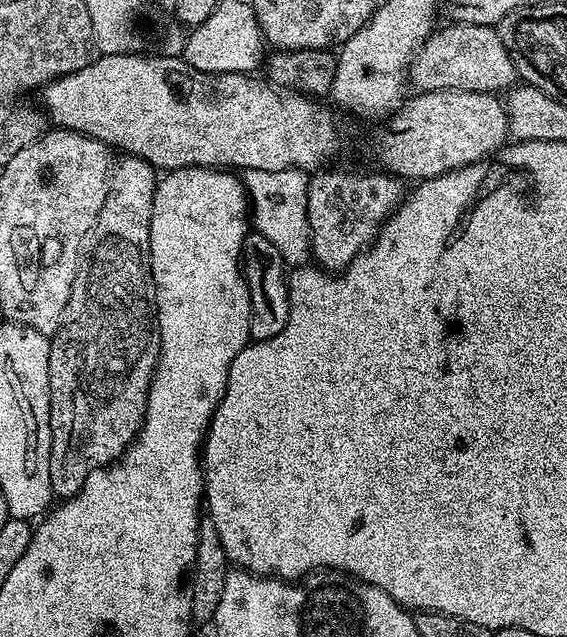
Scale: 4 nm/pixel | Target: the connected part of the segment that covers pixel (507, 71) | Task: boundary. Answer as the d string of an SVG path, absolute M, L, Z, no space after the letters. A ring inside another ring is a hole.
M447 24L444 30L436 29L415 51L411 60L409 82L416 91L464 90L478 94L506 92L516 85L517 75L505 44L494 26L468 26Z

